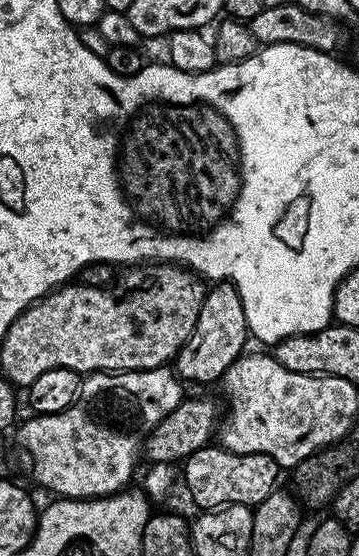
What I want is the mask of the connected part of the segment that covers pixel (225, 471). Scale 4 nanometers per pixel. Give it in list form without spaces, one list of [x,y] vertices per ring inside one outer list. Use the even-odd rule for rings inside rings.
[[[207,446],[196,450],[184,461],[186,488],[199,504],[199,509],[225,508],[227,504],[257,506],[275,491],[280,475],[278,463],[264,454],[236,454],[221,446]]]

